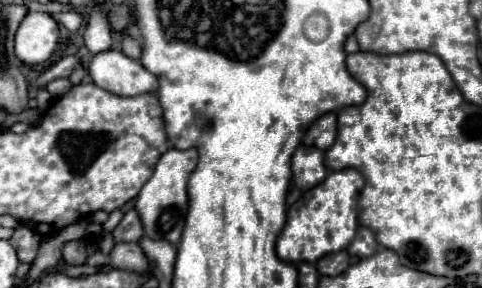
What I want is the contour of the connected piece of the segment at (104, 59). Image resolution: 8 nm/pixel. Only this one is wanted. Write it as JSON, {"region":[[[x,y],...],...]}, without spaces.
{"region":[[[103,51],[89,63],[89,75],[101,89],[119,97],[137,97],[157,91],[157,77],[141,61],[133,61],[121,51]]]}

